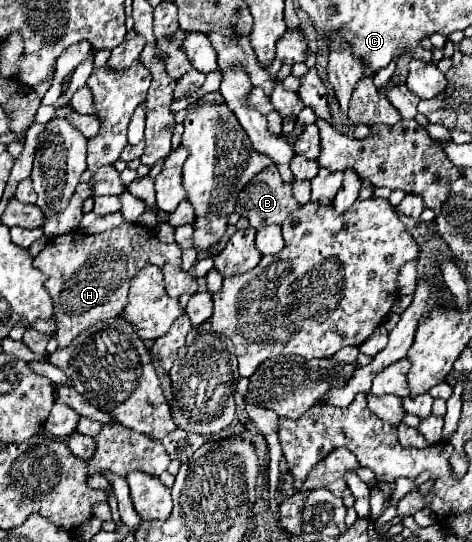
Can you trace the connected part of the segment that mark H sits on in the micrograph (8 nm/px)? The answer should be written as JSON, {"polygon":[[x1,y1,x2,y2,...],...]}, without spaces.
{"polygon":[[122,223,116,229,98,235,66,233,50,239,44,251,34,257,34,267,48,275,44,287,54,301,56,323,54,339,58,347,68,347,82,331,96,325,96,321,106,321,124,309,124,297,128,293,130,277,144,265,158,265,164,273,166,293,170,297,180,297,182,293,196,293,198,283,192,273,180,269,180,247,178,243,160,243,152,227,140,227,134,223]]}

